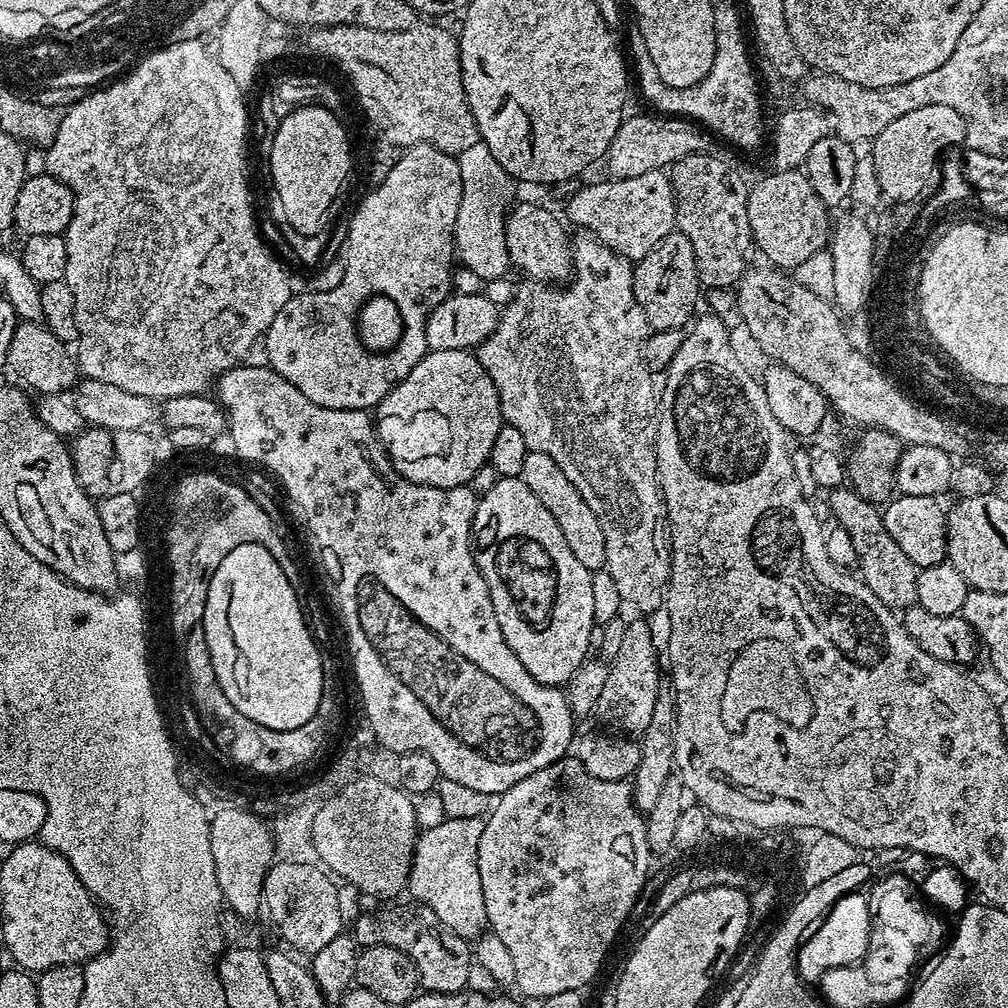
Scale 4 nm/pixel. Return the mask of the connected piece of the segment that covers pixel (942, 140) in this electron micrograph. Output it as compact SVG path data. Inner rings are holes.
M922 106L922 110L914 110L904 117L890 122L882 134L878 134L870 144L870 155L876 171L876 182L881 193L884 192L892 200L916 200L924 192L924 187L938 172L938 165L942 160L942 153L953 146L965 143L967 123L958 110L950 110L950 106Z

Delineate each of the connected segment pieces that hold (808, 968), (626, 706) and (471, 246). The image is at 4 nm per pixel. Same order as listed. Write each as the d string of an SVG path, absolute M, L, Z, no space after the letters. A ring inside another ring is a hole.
M859 891L844 895L797 949L796 972L800 980L805 984L816 984L826 972L859 965L868 952L871 929L867 895Z
M636 618L640 620L632 621L627 627L624 626L622 630L622 641L621 641L621 649L618 650L618 655L616 659L612 660L609 665L608 676L606 680L606 685L602 686L602 693L601 697L598 698L598 706L596 707L595 715L597 718L599 717L608 727L609 729L624 733L624 734L631 734L634 736L641 735L646 729L651 726L652 723L655 723L656 716L654 716L656 712L656 704L658 702L658 688L660 686L660 672L658 670L658 654L656 652L656 646L654 644L654 636L652 634L652 630L649 624L644 621L647 619L644 618Z
M483 142L462 150L458 159L462 174L462 202L458 202L458 218L454 226L454 252L459 263L473 277L496 280L510 268L504 224L514 200L514 181Z

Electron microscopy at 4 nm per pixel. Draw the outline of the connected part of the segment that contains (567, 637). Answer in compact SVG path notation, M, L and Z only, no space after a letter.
M514 476L503 477L485 496L477 499L476 513L472 519L472 542L476 565L490 590L494 614L498 618L498 626L502 630L502 638L506 638L506 646L510 646L510 650L514 650L518 662L522 662L522 666L526 666L526 670L538 682L553 686L567 685L578 670L580 663L589 655L588 639L591 638L592 628L594 629L596 624L592 572L586 566L582 566L582 562L578 562L578 558L574 558L574 554L570 551L570 546L566 546L566 538L562 538L562 530L558 530L558 522L554 522L550 510L546 510L546 506L542 506L542 502L538 502L538 498L534 498L534 490L530 490L530 486L526 486L524 480Z

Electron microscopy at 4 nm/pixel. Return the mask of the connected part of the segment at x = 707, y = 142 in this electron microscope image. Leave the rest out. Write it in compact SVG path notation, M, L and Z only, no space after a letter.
M629 115L621 120L618 134L614 134L614 142L610 142L606 157L607 175L611 179L634 178L638 174L664 170L690 154L706 152L713 147L713 137L694 120L648 115L652 116Z

